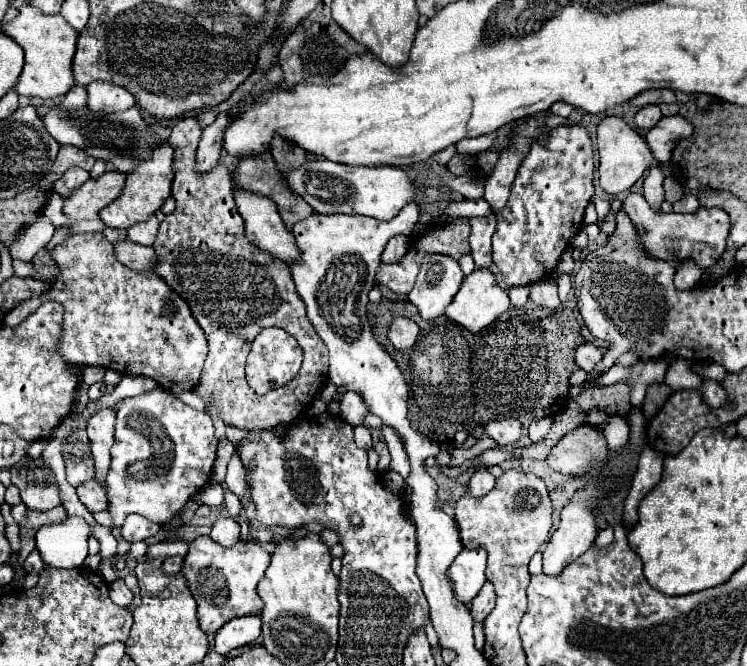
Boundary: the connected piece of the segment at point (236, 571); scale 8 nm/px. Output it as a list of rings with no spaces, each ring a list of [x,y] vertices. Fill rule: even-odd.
[[[199,535],[189,543],[189,553],[181,573],[187,579],[189,591],[197,601],[199,625],[207,635],[215,635],[229,619],[241,615],[253,615],[261,611],[261,599],[257,595],[257,583],[265,577],[271,563],[269,551],[257,541],[237,541],[233,547],[223,547],[209,535]]]

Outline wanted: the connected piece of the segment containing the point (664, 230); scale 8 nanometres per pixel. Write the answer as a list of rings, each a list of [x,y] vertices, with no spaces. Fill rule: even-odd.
[[[629,193],[625,203],[623,203],[623,209],[639,229],[645,229],[643,241],[645,241],[647,251],[653,257],[659,257],[659,259],[665,259],[665,261],[673,263],[675,267],[679,267],[679,263],[683,259],[691,257],[703,269],[707,269],[707,267],[715,265],[715,261],[725,251],[727,235],[729,235],[729,229],[731,229],[731,219],[721,209],[699,207],[695,213],[687,213],[687,215],[681,215],[681,213],[655,213],[655,211],[651,211],[651,207],[647,205],[647,201],[641,193]]]

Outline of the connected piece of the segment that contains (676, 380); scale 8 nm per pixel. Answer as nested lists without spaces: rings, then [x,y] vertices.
[[[678,358],[669,367],[665,383],[673,389],[679,391],[683,389],[697,389],[702,383],[702,378],[692,371],[692,362],[683,358]]]

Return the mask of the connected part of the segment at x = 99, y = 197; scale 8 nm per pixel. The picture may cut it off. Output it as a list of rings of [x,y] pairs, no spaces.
[[[105,173],[97,179],[87,179],[71,195],[63,197],[63,215],[71,221],[97,219],[99,211],[119,197],[125,185],[125,175]]]

